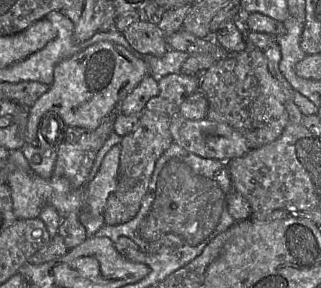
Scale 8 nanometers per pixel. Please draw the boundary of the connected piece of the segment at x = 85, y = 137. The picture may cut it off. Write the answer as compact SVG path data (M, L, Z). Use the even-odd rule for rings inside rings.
M118 109L108 114L94 130L67 126L57 147L54 176L66 178L74 188L83 187L98 151L110 134L119 115Z

